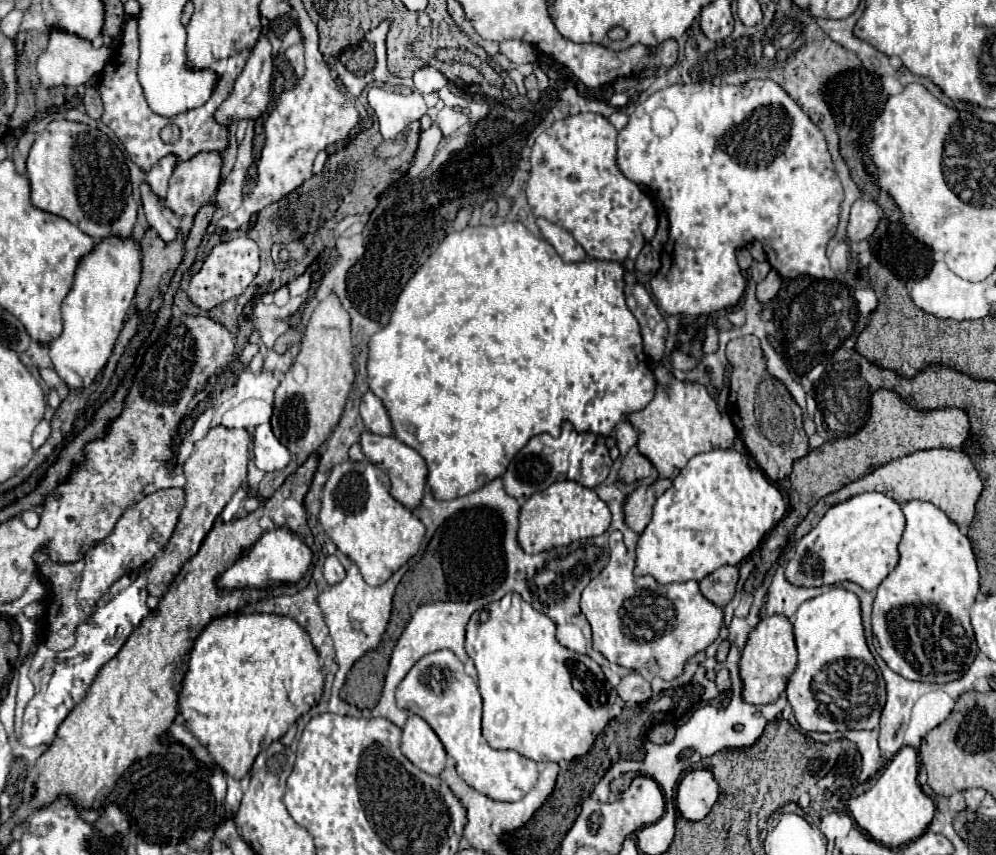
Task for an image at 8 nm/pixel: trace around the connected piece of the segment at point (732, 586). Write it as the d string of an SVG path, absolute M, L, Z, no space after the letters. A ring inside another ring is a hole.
M736 565L718 567L714 573L706 575L706 579L700 581L700 591L708 601L712 601L718 607L724 607L734 597L738 577L740 569Z

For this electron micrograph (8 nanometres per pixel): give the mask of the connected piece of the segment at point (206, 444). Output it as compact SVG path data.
M212 427L208 435L200 441L196 441L192 455L184 463L184 475L186 475L186 505L182 509L182 515L178 519L178 525L174 529L174 535L170 537L168 545L164 547L164 555L158 555L148 571L148 593L154 597L162 597L172 583L172 579L178 575L182 565L198 551L200 541L206 537L206 533L212 529L216 517L222 513L224 505L230 501L232 491L238 491L242 483L246 483L248 475L248 447L250 447L250 435L246 429L228 429L228 427Z

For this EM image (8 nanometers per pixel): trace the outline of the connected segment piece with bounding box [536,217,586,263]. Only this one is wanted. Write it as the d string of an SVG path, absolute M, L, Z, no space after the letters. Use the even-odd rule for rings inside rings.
M538 217L536 219L540 231L542 231L542 237L556 249L556 253L566 261L566 263L574 263L574 261L582 261L586 255L584 255L584 249L580 243L576 243L576 239L562 227Z

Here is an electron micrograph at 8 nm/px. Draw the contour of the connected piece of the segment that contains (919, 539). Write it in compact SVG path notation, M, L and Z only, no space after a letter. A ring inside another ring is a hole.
M932 503L902 505L906 531L898 545L900 563L876 589L872 631L880 643L878 655L910 681L948 683L960 679L978 647L970 625L970 607L978 595L978 567L966 535Z

